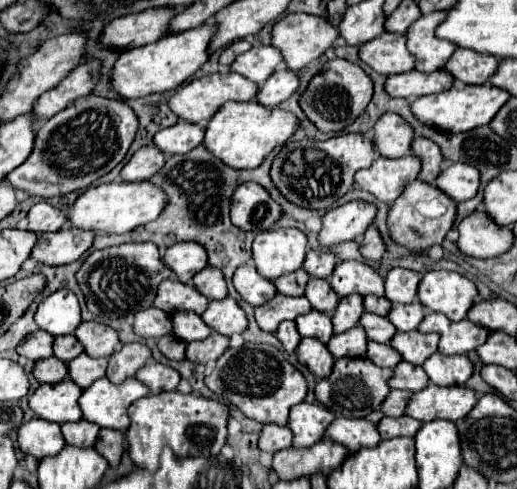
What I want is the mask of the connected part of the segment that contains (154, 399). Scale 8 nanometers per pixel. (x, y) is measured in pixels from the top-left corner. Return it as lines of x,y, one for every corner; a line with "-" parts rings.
178,390
148,394
128,408
130,428
126,430
126,444
136,466
150,472
158,470
164,446
170,446
176,456
218,456
228,436
230,406
204,398
198,394
182,394

